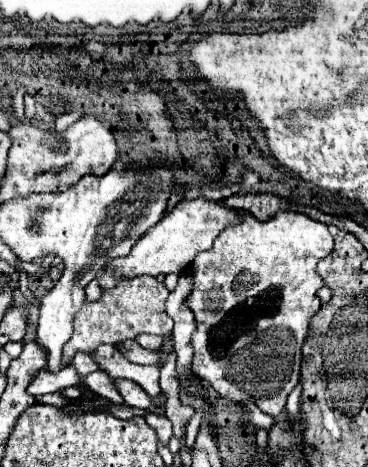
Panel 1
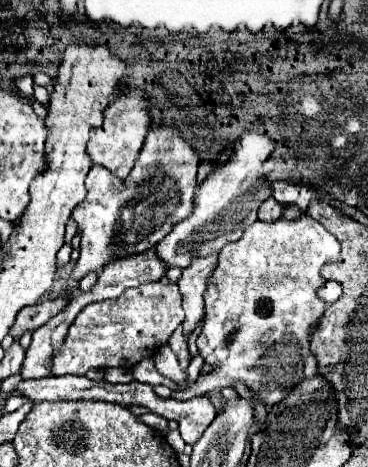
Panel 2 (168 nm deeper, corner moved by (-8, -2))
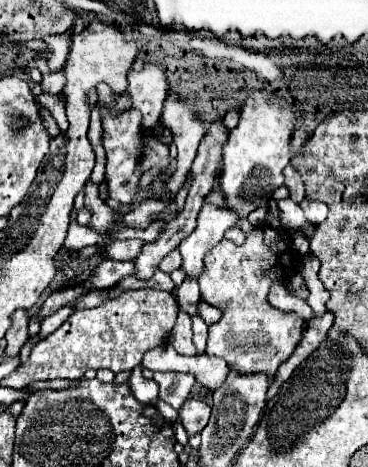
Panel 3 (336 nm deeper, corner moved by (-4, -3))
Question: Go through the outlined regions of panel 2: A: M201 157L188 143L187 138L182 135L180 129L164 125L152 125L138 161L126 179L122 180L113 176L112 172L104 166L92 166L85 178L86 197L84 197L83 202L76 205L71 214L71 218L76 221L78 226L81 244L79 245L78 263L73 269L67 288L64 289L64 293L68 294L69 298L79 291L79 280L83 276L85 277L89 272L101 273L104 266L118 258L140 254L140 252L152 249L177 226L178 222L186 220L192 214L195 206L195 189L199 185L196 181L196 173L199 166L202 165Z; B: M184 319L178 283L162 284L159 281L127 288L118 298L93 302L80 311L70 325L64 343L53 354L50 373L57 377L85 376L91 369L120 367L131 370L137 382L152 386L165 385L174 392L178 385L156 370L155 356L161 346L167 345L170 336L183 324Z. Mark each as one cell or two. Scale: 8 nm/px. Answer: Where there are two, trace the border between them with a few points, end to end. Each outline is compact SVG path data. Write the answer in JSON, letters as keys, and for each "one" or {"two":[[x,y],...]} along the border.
{"A":"one","B":{"two":[[154,356],[143,357],[131,370]]}}

